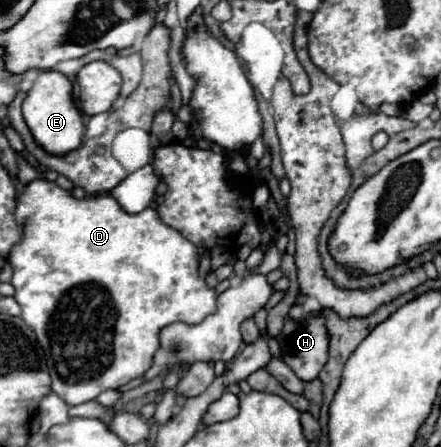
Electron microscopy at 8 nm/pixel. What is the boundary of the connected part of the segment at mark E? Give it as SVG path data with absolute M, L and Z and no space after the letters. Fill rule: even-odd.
M42 71L32 89L28 91L24 103L22 103L22 115L24 121L38 143L48 155L66 155L82 145L84 139L84 123L78 107L72 99L72 83L68 77L64 77L58 71Z

